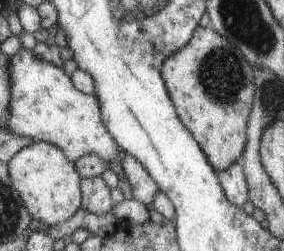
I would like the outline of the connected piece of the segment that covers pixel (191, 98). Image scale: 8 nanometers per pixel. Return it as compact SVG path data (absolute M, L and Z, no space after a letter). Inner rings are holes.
M211 26L196 28L191 40L186 46L172 52L164 60L160 69L160 76L164 77L171 100L175 103L179 118L192 136L199 142L200 148L207 155L212 168L217 172L227 170L228 167L241 160L247 144L247 125L250 123L252 106L255 100L256 85L254 67L247 57L231 41L226 40Z

